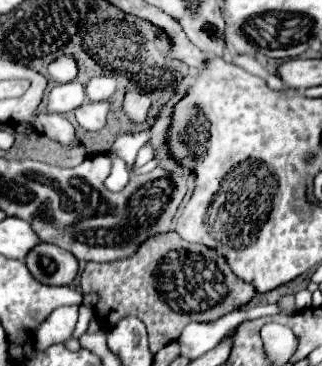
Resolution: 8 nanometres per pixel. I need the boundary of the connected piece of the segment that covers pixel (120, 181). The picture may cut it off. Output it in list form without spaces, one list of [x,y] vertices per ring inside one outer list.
[[[109,152],[109,156],[113,158],[113,168],[111,168],[109,178],[105,178],[105,188],[111,190],[111,192],[119,192],[119,190],[123,190],[127,186],[129,172],[125,168],[125,162],[119,156],[115,156],[113,152]]]

